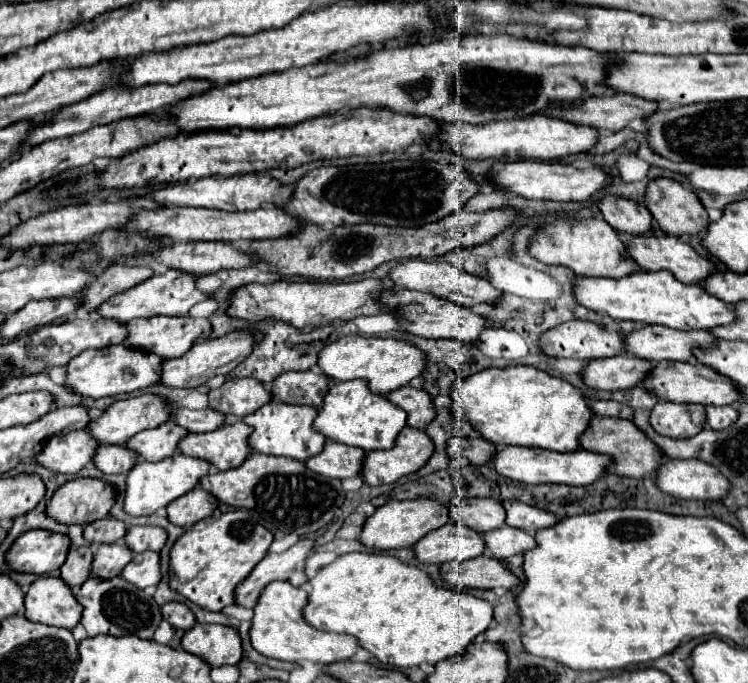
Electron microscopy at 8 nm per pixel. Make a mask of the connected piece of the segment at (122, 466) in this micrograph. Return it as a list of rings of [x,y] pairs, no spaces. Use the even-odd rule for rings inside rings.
[[[99,444],[93,454],[93,464],[103,474],[127,474],[135,462],[137,462],[137,456],[125,446]]]

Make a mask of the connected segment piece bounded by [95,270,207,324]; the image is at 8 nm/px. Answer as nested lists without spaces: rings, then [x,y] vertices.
[[[167,270],[165,274],[155,274],[149,280],[129,288],[127,292],[121,292],[117,296],[111,296],[105,300],[105,304],[99,304],[95,310],[105,320],[119,320],[121,324],[133,318],[151,318],[151,316],[185,316],[189,308],[201,300],[205,300],[207,294],[199,292],[195,288],[195,278],[179,272],[179,270]]]

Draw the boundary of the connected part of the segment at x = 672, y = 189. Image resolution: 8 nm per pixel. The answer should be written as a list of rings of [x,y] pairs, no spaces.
[[[655,178],[647,184],[647,190],[645,190],[645,202],[643,202],[651,216],[657,220],[657,224],[661,226],[661,230],[665,234],[701,234],[705,232],[707,224],[709,224],[709,216],[707,216],[707,210],[703,208],[701,200],[685,186],[681,186],[677,180],[671,180],[671,178]]]

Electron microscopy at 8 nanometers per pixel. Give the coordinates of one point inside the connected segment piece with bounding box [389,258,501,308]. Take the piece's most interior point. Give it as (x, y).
(442, 279)

